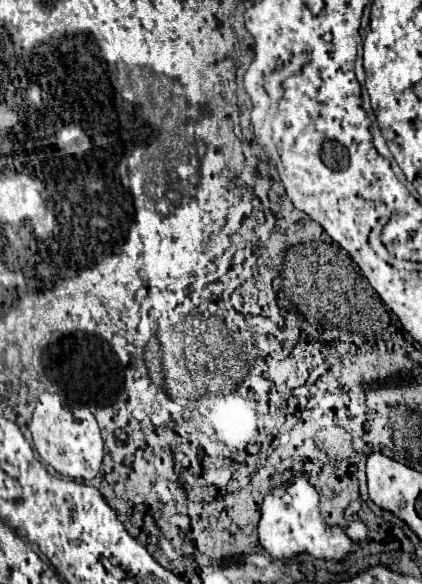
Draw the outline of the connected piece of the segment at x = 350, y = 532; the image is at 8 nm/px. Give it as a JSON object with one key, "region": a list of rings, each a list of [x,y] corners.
{"region":[[[297,471],[289,483],[279,483],[271,489],[271,493],[267,493],[261,505],[261,521],[257,533],[265,551],[277,559],[285,559],[297,553],[309,553],[321,559],[341,559],[351,551],[353,543],[357,545],[365,541],[369,527],[363,521],[349,523],[345,531],[341,527],[325,527],[319,515],[319,491],[311,485],[307,473]]]}

